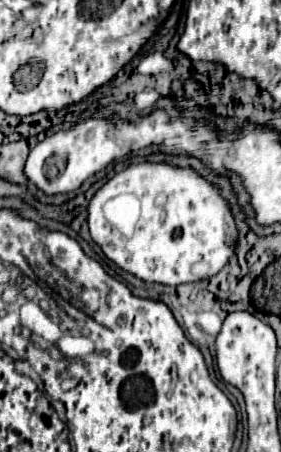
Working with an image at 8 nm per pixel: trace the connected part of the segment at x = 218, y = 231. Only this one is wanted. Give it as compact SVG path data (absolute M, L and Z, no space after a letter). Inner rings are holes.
M133 163L115 173L89 203L91 239L103 249L105 257L137 279L161 285L181 285L217 275L235 253L227 237L227 211L217 185L209 183L195 169L173 169L165 163Z

